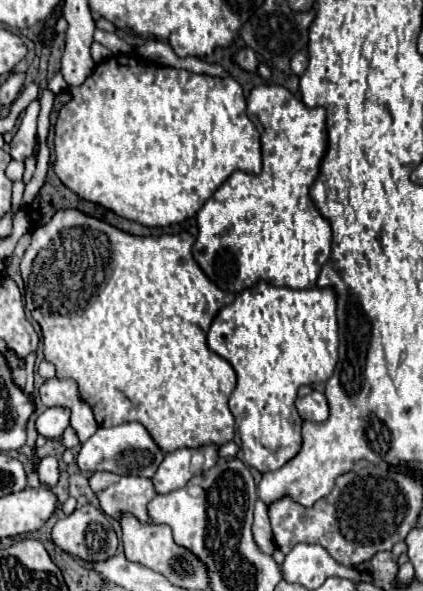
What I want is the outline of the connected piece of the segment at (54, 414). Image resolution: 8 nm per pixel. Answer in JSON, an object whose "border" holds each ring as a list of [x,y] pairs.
{"border":[[[47,408],[35,422],[37,432],[49,440],[61,438],[65,428],[69,426],[69,410],[67,408]]]}

